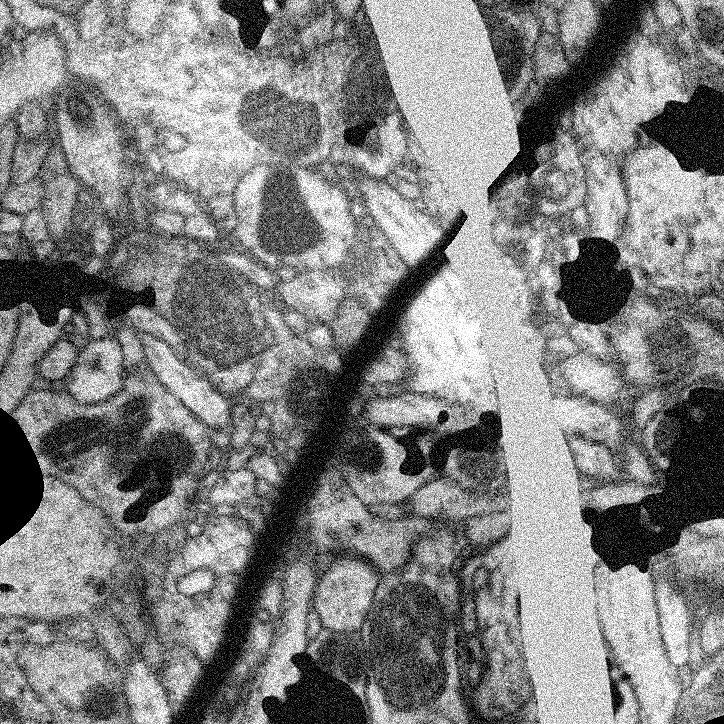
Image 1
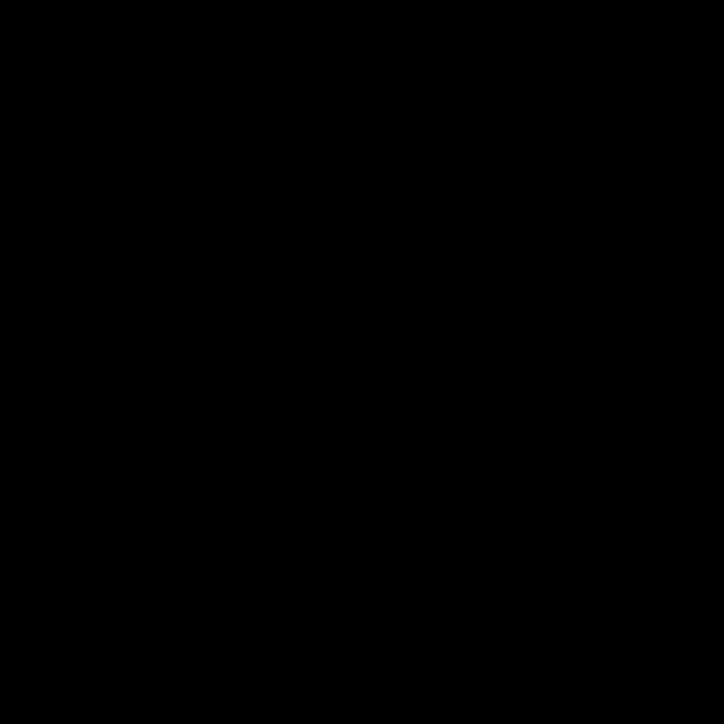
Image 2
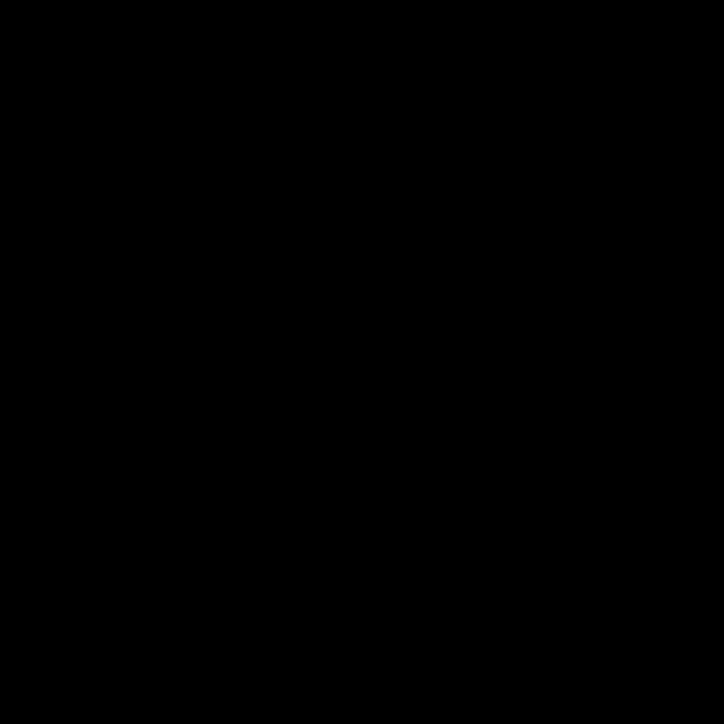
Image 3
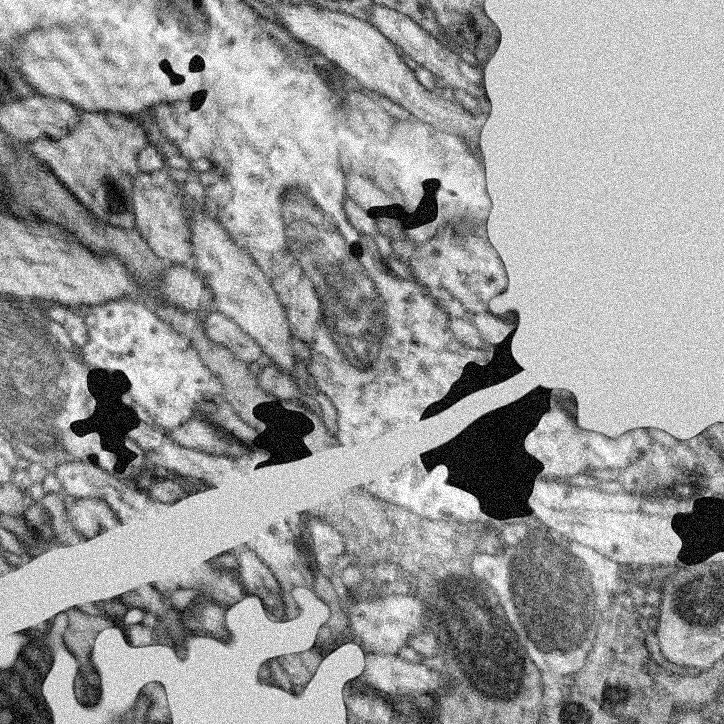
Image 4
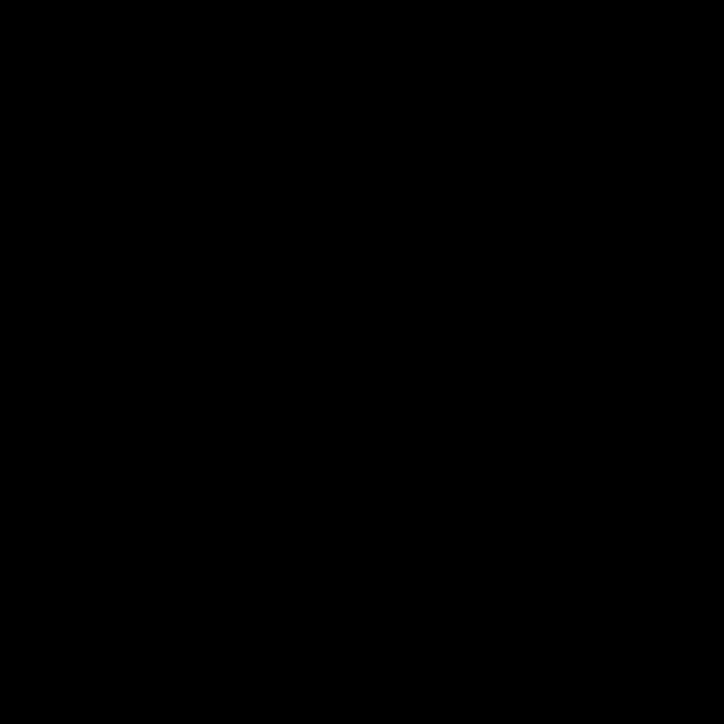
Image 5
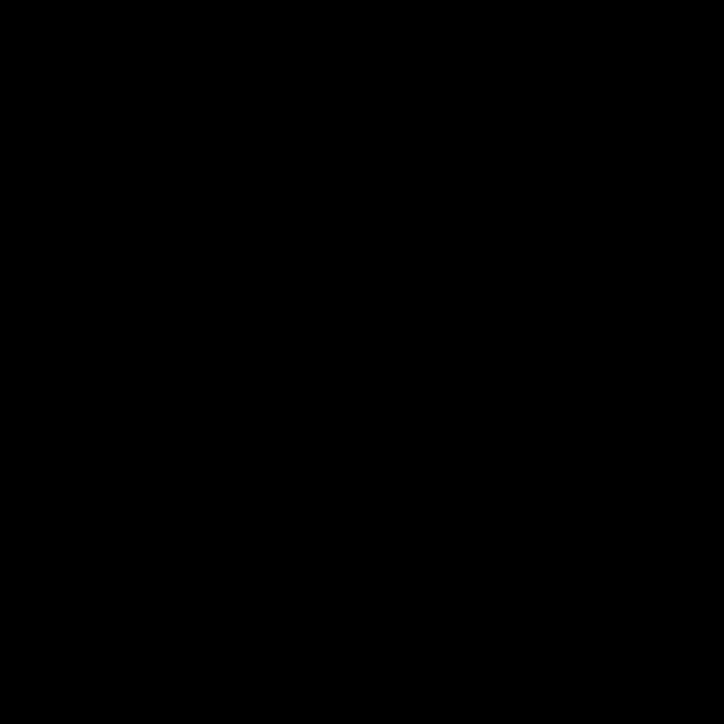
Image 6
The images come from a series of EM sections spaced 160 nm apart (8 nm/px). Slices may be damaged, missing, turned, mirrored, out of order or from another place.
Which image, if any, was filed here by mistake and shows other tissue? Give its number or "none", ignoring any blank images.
none

